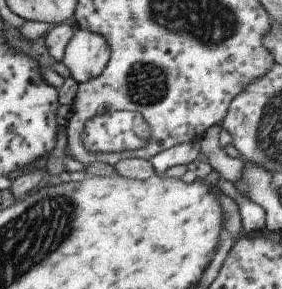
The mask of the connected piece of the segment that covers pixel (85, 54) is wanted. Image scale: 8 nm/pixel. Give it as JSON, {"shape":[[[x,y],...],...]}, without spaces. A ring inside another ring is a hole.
{"shape":[[[72,18],[69,24],[72,36],[64,48],[61,62],[69,71],[70,78],[80,84],[96,78],[106,68],[110,50],[100,34],[74,25]]]}

